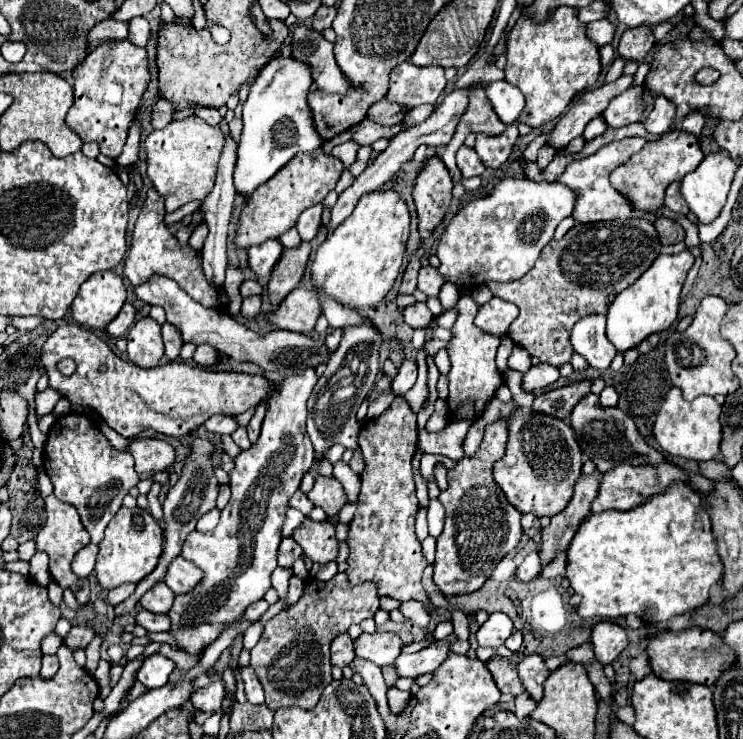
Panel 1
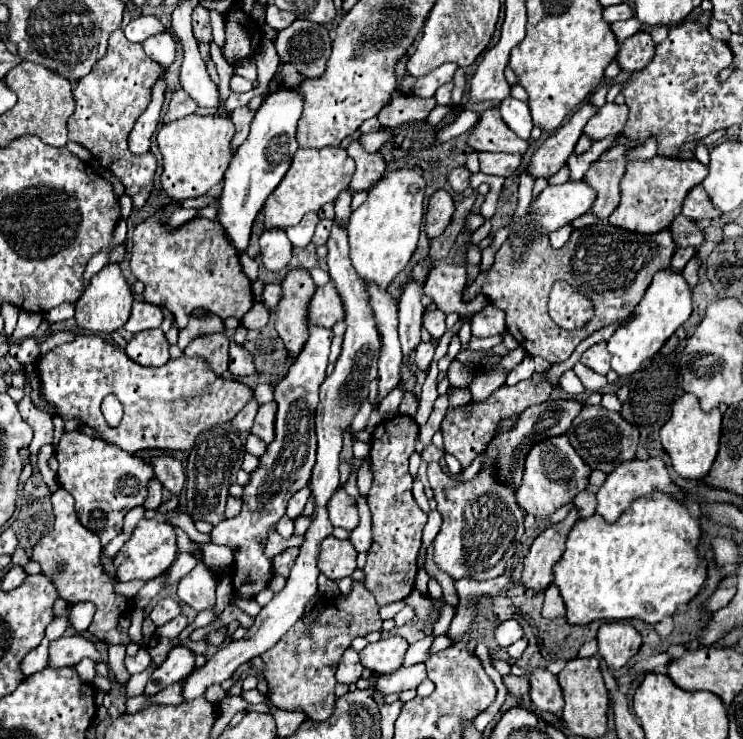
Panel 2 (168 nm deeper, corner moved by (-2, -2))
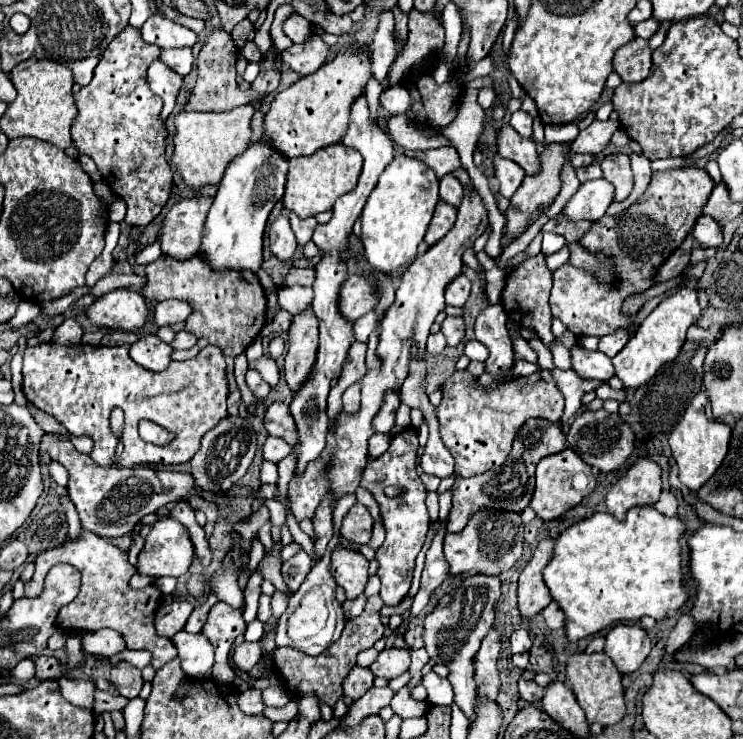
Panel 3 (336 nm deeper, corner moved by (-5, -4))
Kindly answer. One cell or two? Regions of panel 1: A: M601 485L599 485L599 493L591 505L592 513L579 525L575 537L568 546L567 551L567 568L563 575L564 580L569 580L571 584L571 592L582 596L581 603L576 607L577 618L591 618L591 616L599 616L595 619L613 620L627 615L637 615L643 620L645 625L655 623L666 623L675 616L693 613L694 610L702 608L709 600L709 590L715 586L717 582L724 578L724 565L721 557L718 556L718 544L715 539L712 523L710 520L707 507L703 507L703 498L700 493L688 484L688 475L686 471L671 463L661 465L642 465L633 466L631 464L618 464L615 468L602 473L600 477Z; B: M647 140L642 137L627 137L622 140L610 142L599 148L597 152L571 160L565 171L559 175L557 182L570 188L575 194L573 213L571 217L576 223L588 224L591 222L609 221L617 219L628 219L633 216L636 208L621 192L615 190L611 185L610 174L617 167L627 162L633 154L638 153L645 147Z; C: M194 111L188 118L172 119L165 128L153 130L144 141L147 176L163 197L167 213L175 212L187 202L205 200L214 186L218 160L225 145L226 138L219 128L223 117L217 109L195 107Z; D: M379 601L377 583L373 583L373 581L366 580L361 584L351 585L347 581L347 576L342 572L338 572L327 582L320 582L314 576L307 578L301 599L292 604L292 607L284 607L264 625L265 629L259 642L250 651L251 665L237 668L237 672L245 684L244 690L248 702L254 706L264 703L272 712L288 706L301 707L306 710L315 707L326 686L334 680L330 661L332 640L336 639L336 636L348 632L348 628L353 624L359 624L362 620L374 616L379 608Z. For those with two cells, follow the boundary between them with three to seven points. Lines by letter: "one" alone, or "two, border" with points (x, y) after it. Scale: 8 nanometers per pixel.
A: two, border (687, 483), (674, 480), (660, 492), (629, 509), (611, 508), (592, 513)
B: one
C: two, border (194, 114), (206, 123), (218, 127)
D: two, border (251, 665), (256, 678), (260, 682), (264, 702)

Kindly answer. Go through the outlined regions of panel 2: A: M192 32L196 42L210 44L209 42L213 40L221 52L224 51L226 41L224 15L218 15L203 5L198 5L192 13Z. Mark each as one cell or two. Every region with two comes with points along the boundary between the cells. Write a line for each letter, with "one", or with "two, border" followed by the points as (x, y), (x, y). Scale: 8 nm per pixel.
A: two, border (210, 11), (209, 18), (213, 39)

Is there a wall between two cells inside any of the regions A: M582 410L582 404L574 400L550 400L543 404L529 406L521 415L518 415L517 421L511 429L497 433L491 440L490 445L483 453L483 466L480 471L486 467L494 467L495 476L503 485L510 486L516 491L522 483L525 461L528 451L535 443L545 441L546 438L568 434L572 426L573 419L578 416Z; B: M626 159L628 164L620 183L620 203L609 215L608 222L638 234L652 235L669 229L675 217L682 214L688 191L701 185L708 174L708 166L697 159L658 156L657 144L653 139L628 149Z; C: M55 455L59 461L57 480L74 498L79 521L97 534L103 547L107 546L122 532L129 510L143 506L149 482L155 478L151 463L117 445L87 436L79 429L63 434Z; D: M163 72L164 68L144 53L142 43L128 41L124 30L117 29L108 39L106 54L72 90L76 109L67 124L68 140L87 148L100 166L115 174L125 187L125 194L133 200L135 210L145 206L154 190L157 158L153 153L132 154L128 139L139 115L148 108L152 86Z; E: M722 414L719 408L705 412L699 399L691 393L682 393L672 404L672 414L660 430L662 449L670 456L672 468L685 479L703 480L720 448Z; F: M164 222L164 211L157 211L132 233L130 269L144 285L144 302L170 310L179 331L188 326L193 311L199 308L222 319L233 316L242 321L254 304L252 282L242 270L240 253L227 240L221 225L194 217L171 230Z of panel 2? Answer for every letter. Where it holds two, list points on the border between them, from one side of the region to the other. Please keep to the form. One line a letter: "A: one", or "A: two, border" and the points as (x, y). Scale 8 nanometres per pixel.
A: one
B: two, border (657, 155), (645, 160), (634, 159), (628, 163)
C: one
D: one
E: one
F: one

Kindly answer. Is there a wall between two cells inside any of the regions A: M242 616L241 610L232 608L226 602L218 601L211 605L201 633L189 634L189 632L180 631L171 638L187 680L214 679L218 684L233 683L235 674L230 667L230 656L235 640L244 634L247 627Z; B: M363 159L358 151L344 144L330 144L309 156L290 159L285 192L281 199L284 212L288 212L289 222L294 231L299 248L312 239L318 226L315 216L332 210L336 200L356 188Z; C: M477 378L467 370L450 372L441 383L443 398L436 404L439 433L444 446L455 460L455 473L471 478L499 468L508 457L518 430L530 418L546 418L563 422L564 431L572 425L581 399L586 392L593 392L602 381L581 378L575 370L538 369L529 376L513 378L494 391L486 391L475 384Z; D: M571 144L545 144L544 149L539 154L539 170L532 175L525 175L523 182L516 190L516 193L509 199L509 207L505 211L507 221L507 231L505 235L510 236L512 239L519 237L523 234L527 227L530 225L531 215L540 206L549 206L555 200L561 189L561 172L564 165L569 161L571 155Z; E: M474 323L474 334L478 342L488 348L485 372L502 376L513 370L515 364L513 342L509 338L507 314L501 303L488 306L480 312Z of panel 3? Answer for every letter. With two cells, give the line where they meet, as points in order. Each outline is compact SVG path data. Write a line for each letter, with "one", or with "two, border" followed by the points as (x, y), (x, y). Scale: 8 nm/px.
A: two, border (200, 633), (209, 641), (214, 650), (212, 678)
B: two, border (288, 213), (294, 212), (302, 218), (314, 217)
C: two, border (550, 371), (550, 375), (555, 381), (555, 386), (564, 398), (561, 420)
D: one
E: one

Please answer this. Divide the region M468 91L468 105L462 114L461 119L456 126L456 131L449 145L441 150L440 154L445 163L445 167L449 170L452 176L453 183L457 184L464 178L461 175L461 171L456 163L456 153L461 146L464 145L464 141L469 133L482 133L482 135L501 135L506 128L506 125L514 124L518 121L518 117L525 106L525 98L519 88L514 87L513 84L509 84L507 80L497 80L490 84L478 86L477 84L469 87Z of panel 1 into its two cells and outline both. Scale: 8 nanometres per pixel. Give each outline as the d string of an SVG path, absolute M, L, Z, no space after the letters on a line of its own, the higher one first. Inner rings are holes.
M497 80L483 85L498 119L506 125L514 124L525 106L525 98L519 88L507 80Z
M477 84L469 87L468 91L468 105L462 114L461 119L456 126L456 131L449 145L441 150L440 154L445 163L445 167L449 170L452 176L453 183L457 184L464 178L456 163L456 153L469 133L482 133L482 135L501 135L506 128L506 124L502 123L494 112L489 98L483 86Z

